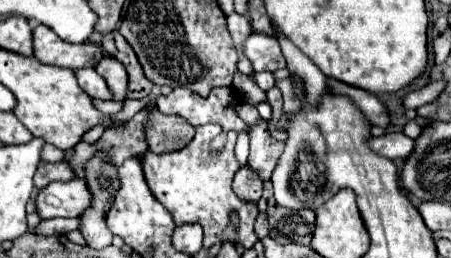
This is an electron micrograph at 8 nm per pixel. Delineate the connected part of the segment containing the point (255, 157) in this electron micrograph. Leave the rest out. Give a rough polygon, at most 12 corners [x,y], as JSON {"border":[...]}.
{"border":[[267,121],[251,125],[249,167],[271,179],[285,145]]}

